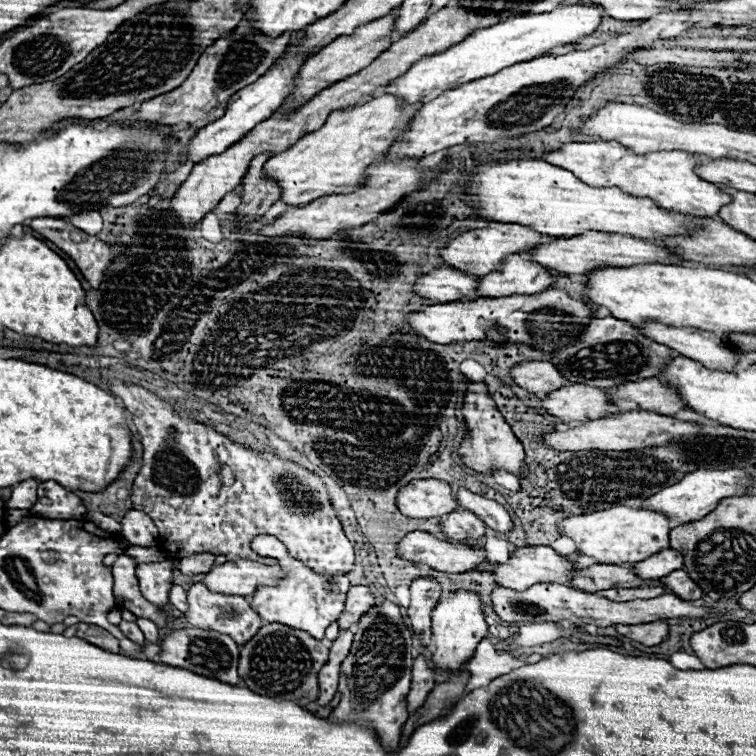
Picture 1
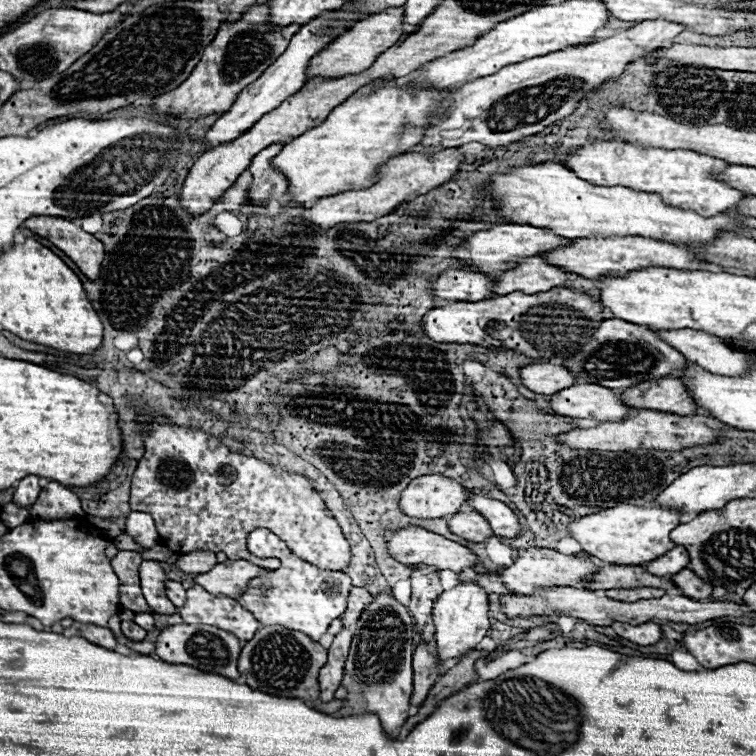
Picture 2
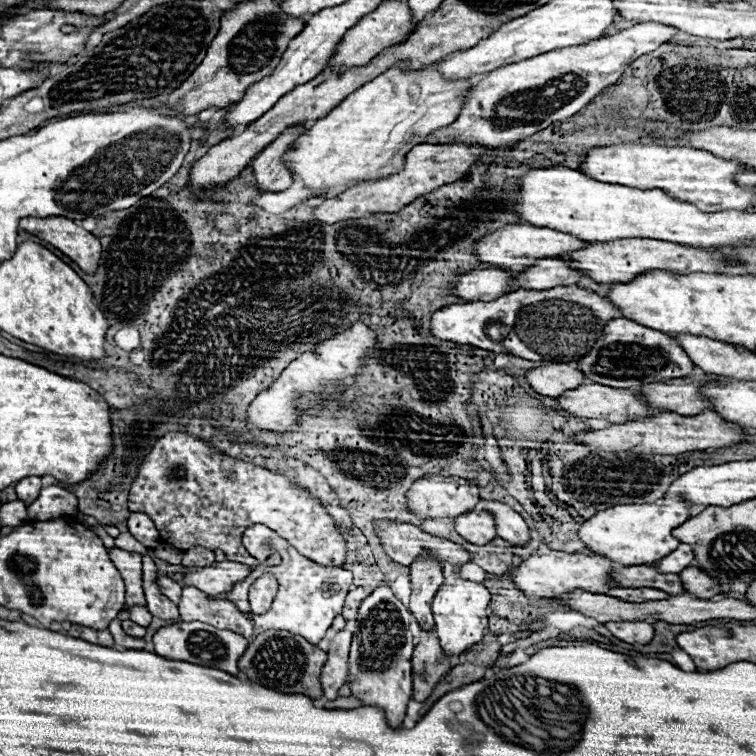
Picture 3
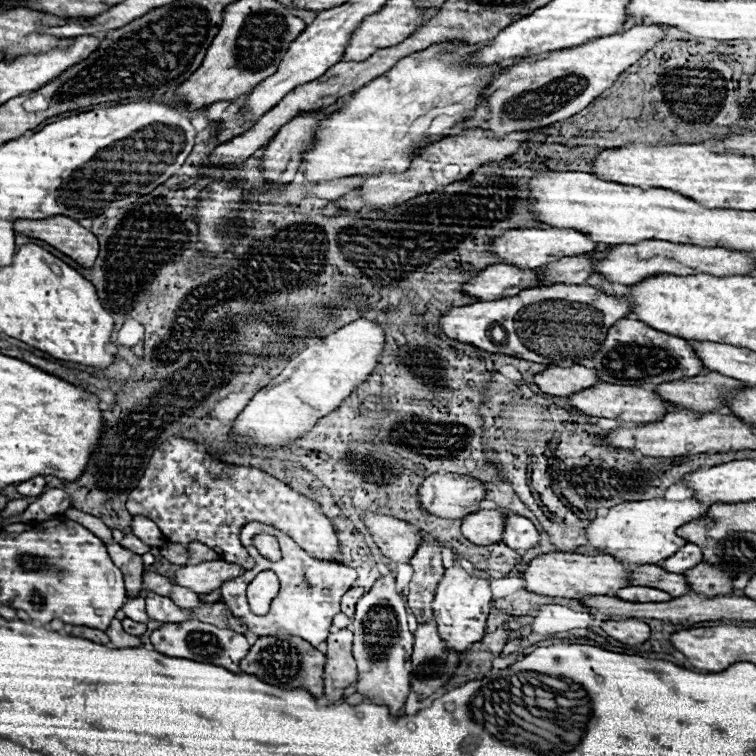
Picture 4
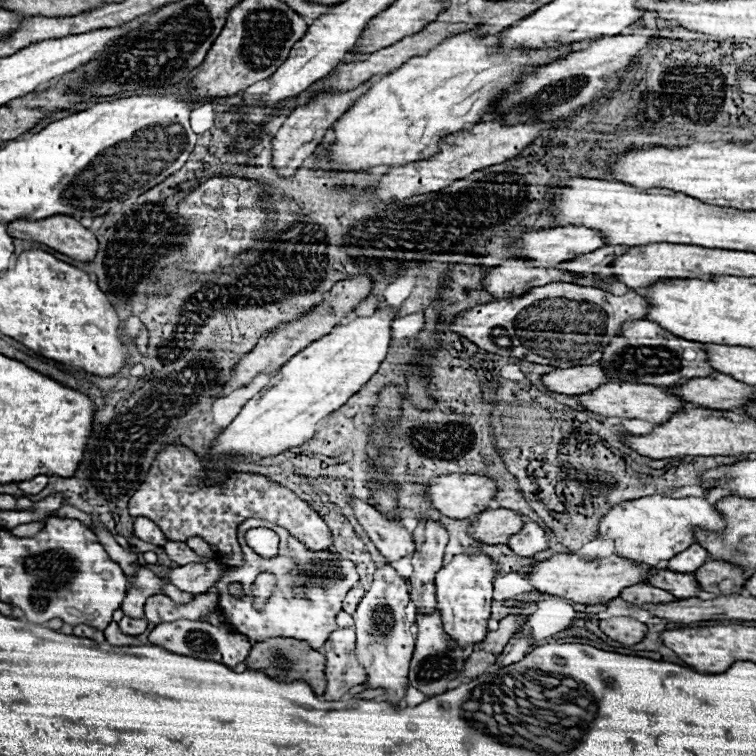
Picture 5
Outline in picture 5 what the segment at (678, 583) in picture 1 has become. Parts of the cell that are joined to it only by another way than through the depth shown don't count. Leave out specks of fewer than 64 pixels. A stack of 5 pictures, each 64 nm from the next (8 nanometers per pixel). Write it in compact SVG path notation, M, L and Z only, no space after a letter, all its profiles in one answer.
M708 560L694 574L696 574L702 590L710 592L714 596L738 594L744 590L744 584L746 584L744 570L726 560Z

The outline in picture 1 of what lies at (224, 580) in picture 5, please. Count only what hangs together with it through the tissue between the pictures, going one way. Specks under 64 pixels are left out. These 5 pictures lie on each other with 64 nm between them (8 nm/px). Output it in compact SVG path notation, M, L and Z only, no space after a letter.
M266 534L254 536L252 548L254 548L254 552L258 552L258 556L272 556L272 558L280 560L280 566L286 574L282 580L278 580L276 586L258 586L256 592L250 598L246 598L250 602L250 606L266 622L286 624L290 628L304 630L310 636L322 640L324 630L334 620L338 620L338 616L344 608L346 592L350 588L348 578L344 574L340 574L340 576L318 576L312 568L306 568L306 564L302 564L300 560L294 560L286 552L286 546L274 536L266 536Z

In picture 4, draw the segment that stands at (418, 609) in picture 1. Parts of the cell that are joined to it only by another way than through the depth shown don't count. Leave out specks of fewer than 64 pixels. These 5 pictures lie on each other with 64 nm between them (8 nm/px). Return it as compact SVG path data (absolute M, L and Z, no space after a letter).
M422 532L424 542L416 550L416 554L410 558L410 564L414 568L414 576L410 582L410 594L408 594L408 606L412 608L414 616L420 622L426 622L432 618L432 602L434 592L438 586L438 578L444 572L442 566L442 542L436 540L436 536Z

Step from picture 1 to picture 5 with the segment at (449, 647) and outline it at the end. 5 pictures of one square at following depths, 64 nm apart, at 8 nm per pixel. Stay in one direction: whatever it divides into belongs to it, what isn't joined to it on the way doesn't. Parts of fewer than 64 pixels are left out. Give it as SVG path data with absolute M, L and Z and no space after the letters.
M462 552L452 556L448 564L436 574L436 608L442 614L444 630L450 634L460 646L476 644L478 640L486 638L486 620L490 618L490 604L492 604L492 580L498 572L496 562L484 552Z

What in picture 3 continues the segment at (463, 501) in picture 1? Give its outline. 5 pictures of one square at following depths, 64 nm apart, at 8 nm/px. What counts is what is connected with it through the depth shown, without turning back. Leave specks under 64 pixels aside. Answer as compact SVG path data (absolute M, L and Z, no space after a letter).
M480 499L474 509L494 512L496 526L498 526L498 536L504 538L506 542L510 542L512 546L524 546L526 542L530 542L528 524L510 506L496 501Z

